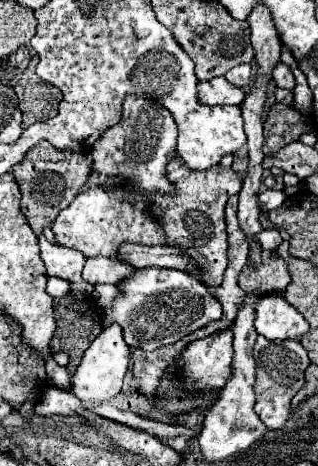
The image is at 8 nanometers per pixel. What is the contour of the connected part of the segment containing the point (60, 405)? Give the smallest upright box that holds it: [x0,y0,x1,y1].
[34,386,82,416]

